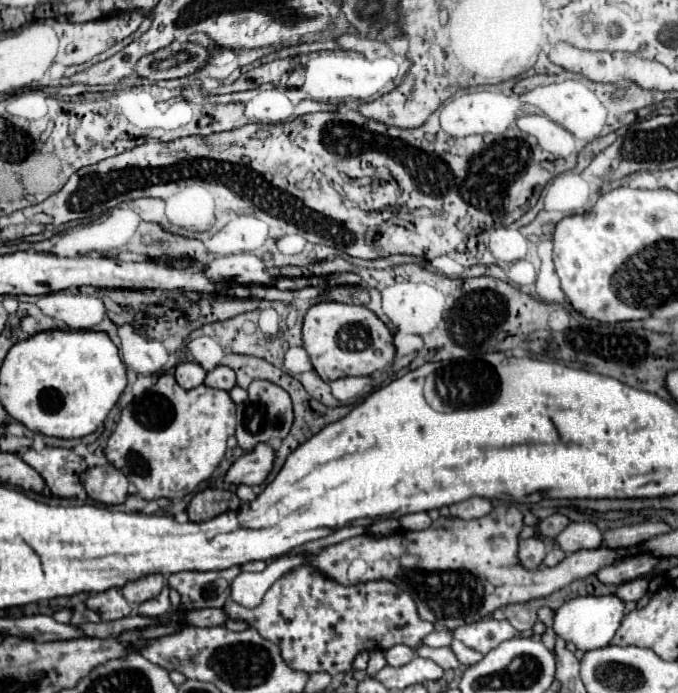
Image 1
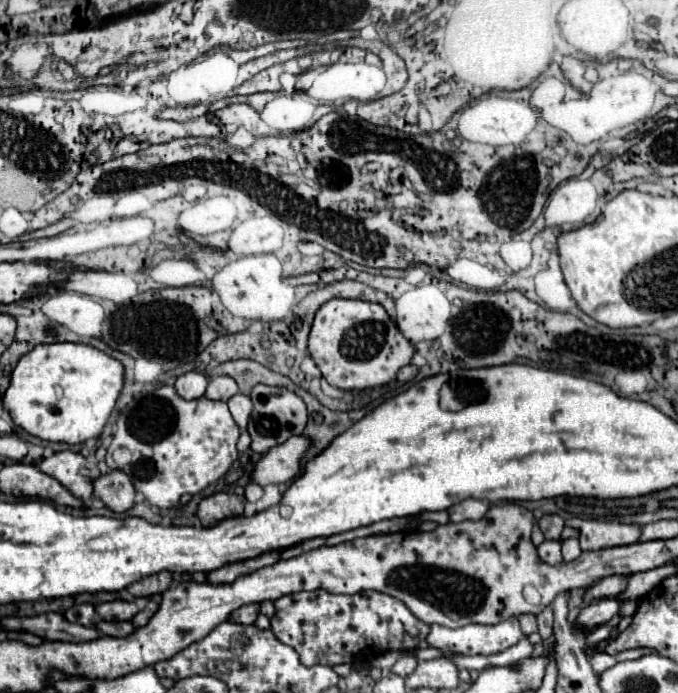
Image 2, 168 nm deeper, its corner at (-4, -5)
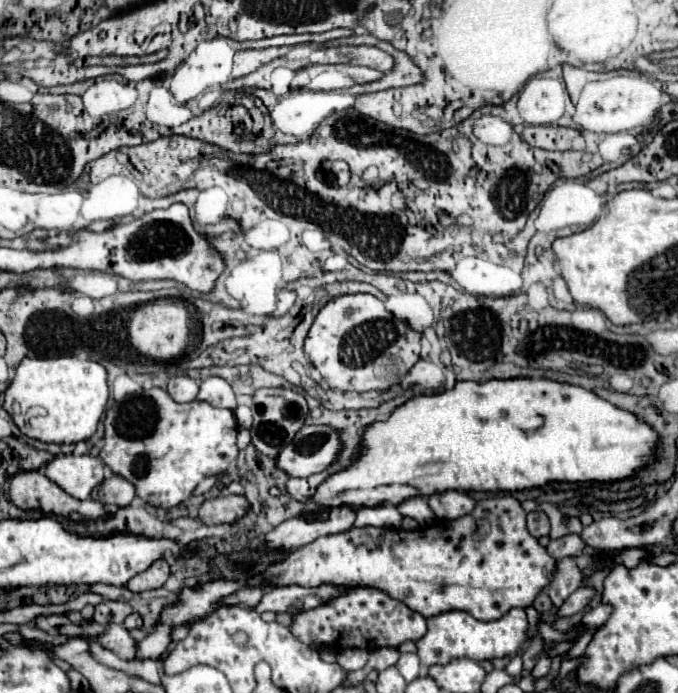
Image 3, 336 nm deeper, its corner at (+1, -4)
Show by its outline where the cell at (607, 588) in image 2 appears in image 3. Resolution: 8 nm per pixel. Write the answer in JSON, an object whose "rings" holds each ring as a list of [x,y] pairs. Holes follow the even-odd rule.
{"rings":[[[580,587],[580,589],[576,589],[576,591],[558,607],[556,617],[570,617],[570,615],[582,611],[582,609],[588,605],[588,601],[592,599],[592,595],[594,595],[594,591],[592,591],[590,587]]]}

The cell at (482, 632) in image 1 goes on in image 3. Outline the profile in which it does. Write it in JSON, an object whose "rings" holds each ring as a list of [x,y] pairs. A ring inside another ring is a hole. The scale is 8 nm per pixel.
{"rings":[[[520,607],[510,609],[504,617],[496,621],[478,621],[466,611],[446,611],[428,619],[428,633],[418,639],[418,657],[422,661],[422,671],[426,673],[432,665],[446,665],[452,659],[468,657],[474,661],[496,659],[514,655],[526,641],[528,619],[526,611]]]}

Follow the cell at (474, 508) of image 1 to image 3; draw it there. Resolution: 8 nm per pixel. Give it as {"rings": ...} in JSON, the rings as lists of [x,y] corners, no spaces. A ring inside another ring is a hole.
{"rings":[[[444,491],[444,493],[434,493],[426,497],[430,509],[436,513],[440,519],[458,519],[464,517],[474,509],[474,499],[468,493],[462,491]]]}

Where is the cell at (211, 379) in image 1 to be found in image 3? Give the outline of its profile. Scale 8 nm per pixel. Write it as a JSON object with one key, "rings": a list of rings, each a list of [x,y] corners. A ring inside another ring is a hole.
{"rings":[[[208,377],[200,381],[200,391],[196,395],[198,401],[206,401],[214,407],[224,407],[234,411],[236,409],[236,395],[230,389],[230,385],[226,381],[222,381],[220,377]]]}

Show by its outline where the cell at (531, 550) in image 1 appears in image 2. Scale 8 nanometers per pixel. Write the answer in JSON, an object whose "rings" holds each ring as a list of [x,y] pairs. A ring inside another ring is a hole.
{"rings":[[[545,540],[541,546],[537,546],[537,556],[545,564],[561,564],[561,544]]]}

